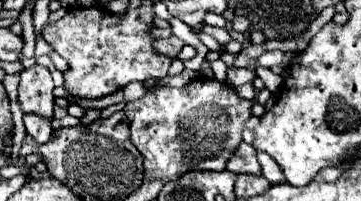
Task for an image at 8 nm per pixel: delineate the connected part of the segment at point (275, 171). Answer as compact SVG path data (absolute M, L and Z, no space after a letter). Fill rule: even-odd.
M257 151L257 159L263 167L263 175L271 181L271 183L283 183L285 181L285 175L281 171L281 167L275 163L275 159L271 159L267 153L263 151Z

